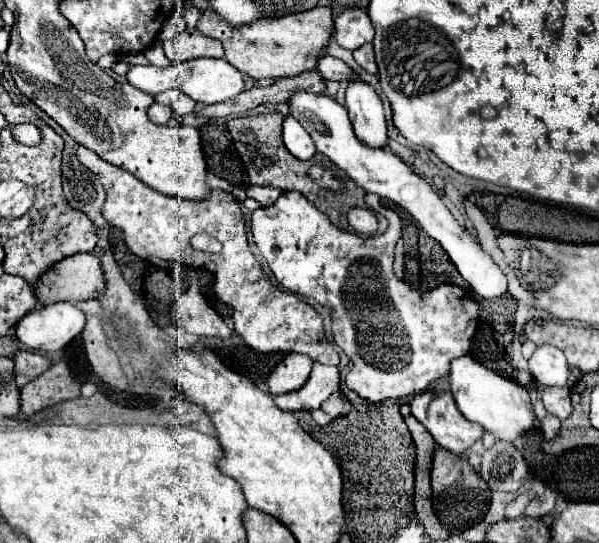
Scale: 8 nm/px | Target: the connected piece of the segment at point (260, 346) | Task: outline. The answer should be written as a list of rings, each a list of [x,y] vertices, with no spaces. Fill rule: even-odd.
[[[79,146],[77,158],[93,174],[99,176],[107,198],[103,204],[103,218],[123,230],[127,248],[151,264],[160,268],[169,267],[166,260],[179,260],[193,268],[207,268],[213,274],[215,296],[233,308],[235,332],[257,352],[299,352],[307,354],[311,360],[323,364],[339,364],[337,350],[329,344],[323,330],[321,314],[307,302],[301,302],[295,294],[273,286],[271,278],[263,272],[261,264],[253,256],[247,244],[247,226],[239,200],[221,188],[211,188],[211,194],[203,200],[185,200],[175,196],[165,196],[131,172],[101,160],[93,150]],[[207,232],[215,236],[223,250],[219,254],[197,252],[191,246],[195,234]]]

